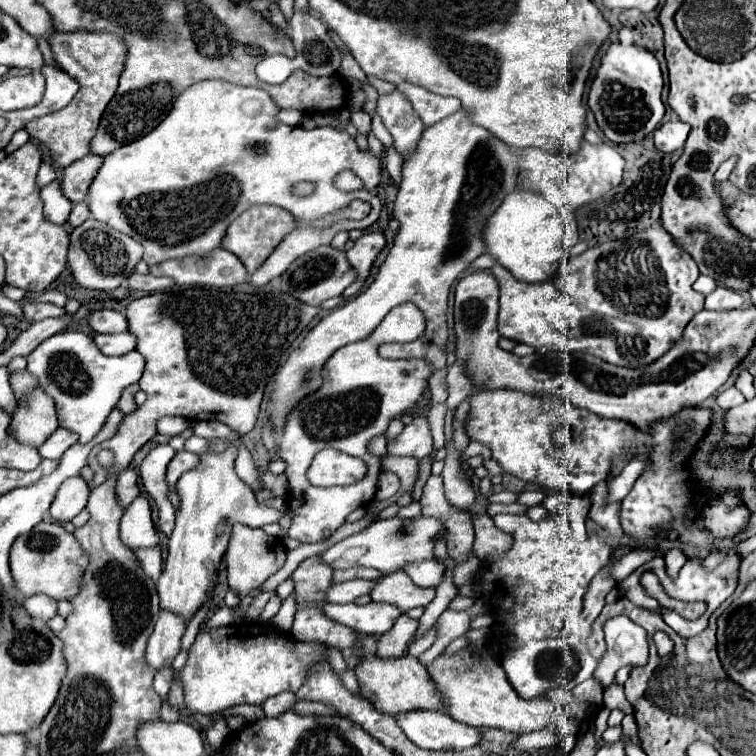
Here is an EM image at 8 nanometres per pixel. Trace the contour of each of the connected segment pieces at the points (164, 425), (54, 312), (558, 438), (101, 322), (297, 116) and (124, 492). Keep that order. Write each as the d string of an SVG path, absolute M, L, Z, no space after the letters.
M162 417L156 425L158 425L158 433L172 437L172 435L182 433L190 425L190 421L184 419L184 417Z
M32 301L32 303L24 303L22 305L26 317L34 323L34 321L40 321L40 319L46 319L46 317L60 317L64 315L66 311L62 307L56 307L54 303L40 303L40 301Z
M562 425L560 429L554 431L554 443L568 445L568 441L574 441L574 429L570 425Z
M102 309L92 313L92 317L88 319L92 331L96 333L124 333L128 331L128 319L114 309Z
M280 109L276 115L276 119L286 125L298 125L302 121L302 117L304 117L304 113L300 113L296 109Z
M132 467L122 469L122 473L118 475L118 485L116 485L116 493L120 499L120 505L126 509L134 497L140 493L140 481L138 481L138 473Z

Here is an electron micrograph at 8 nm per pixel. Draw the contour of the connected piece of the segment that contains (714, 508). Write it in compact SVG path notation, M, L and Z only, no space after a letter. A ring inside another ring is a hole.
M726 495L702 511L700 525L710 529L714 537L734 537L746 525L748 517L750 511L738 497Z

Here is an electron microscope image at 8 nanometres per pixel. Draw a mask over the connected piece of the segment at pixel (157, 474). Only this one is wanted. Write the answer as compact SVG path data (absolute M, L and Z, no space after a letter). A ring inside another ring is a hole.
M170 445L154 447L140 467L140 477L144 483L144 491L156 501L160 513L160 531L164 535L172 533L172 503L168 501L168 483L166 483L166 467L176 451Z

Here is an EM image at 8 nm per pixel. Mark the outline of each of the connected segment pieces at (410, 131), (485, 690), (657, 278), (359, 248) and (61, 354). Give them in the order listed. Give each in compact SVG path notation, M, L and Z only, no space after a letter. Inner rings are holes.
M394 89L388 95L378 97L376 113L394 137L394 149L406 157L416 147L424 131L424 123L412 109L412 103L404 97L404 93Z
M466 647L452 657L440 655L428 667L432 679L436 681L436 685L440 685L438 691L444 697L444 709L452 719L478 729L490 727L516 735L540 731L554 723L554 705L548 699L540 697L534 701L526 701L518 697L518 693L508 683L504 669L500 667L500 661L472 659L472 653L472 647Z
M646 229L646 231L640 231L636 235L630 235L626 239L620 239L620 241L608 241L600 247L592 247L588 251L584 251L582 255L578 257L568 257L560 269L558 269L558 279L550 279L550 281L542 281L542 283L524 283L524 281L518 281L510 271L506 271L504 267L500 265L494 265L492 267L492 273L496 277L496 281L500 283L500 315L498 315L498 331L502 337L506 339L514 339L518 343L526 343L530 347L534 347L539 354L546 354L548 351L586 351L590 355L596 355L608 363L614 363L614 365L624 365L624 367L644 367L652 361L656 361L658 357L662 357L680 337L682 337L682 331L684 327L688 325L688 321L704 309L704 297L700 293L696 293L692 289L692 283L698 279L698 265L696 261L684 253L684 249L680 249L674 239L668 235L668 231L664 229Z
M372 231L372 233L364 233L360 239L356 239L354 247L346 253L350 265L358 271L358 279L366 279L370 273L370 267L374 263L374 259L378 257L378 253L384 249L386 239L382 231Z
M58 333L46 341L42 341L26 359L28 359L28 371L38 377L38 385L56 401L56 413L62 427L74 431L80 435L80 443L88 443L106 423L106 417L116 407L124 387L138 383L144 371L144 357L138 351L132 351L122 357L108 357L96 349L92 343L92 351L82 351L84 337L78 337L78 333Z

